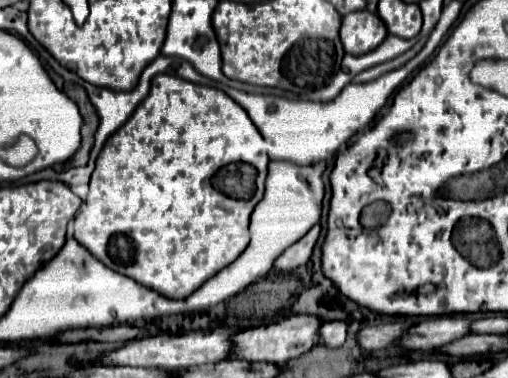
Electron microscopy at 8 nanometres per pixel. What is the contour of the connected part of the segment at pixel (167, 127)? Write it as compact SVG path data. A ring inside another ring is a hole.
M157 74L151 80L149 96L137 106L137 110L131 114L131 118L111 136L107 138L91 176L89 184L89 196L85 200L85 206L75 216L75 240L83 244L99 262L103 262L107 268L133 278L135 282L157 290L159 294L167 298L185 298L193 290L197 290L203 282L207 282L211 276L217 274L217 270L231 264L249 244L249 216L255 208L255 204L263 198L265 192L265 178L267 178L267 164L269 156L263 150L263 136L259 130L255 130L255 124L251 124L251 118L247 118L247 112L237 106L233 98L229 98L225 92L193 84L189 80L183 80L173 74Z

